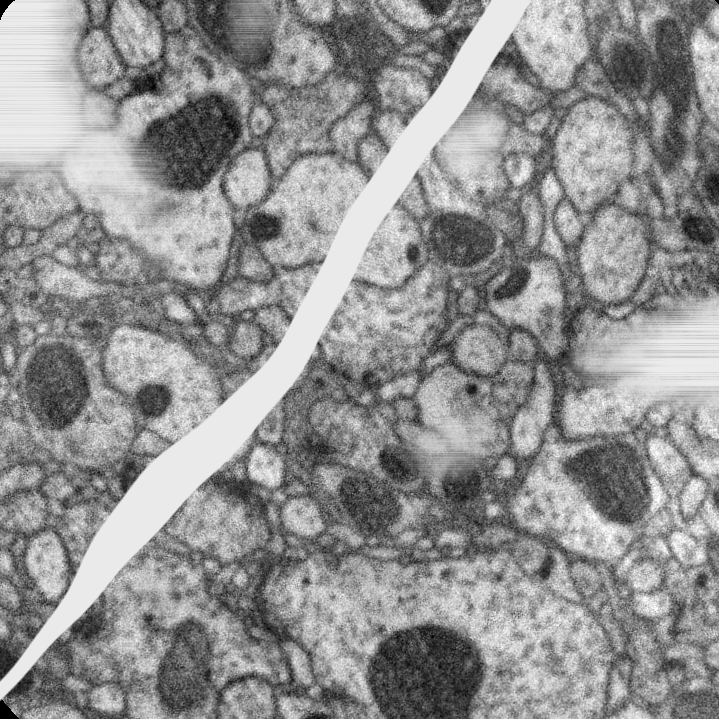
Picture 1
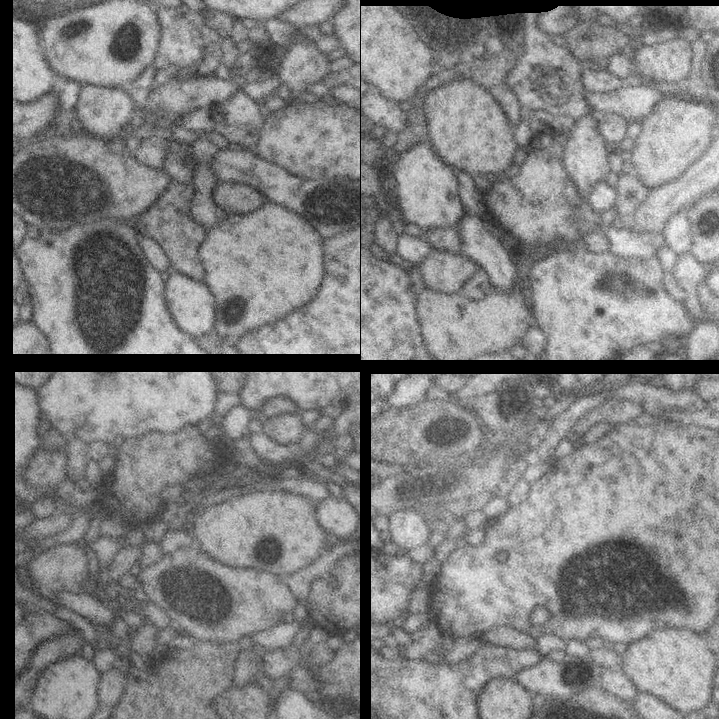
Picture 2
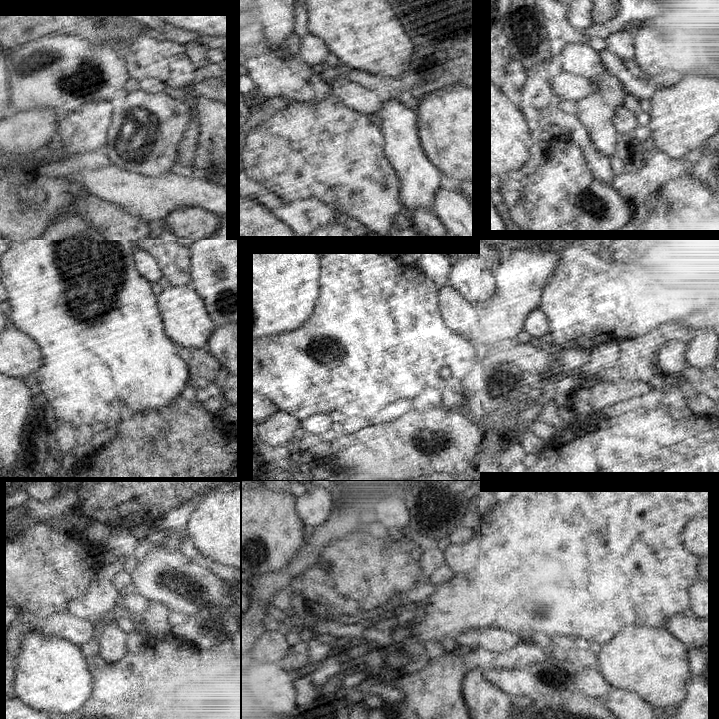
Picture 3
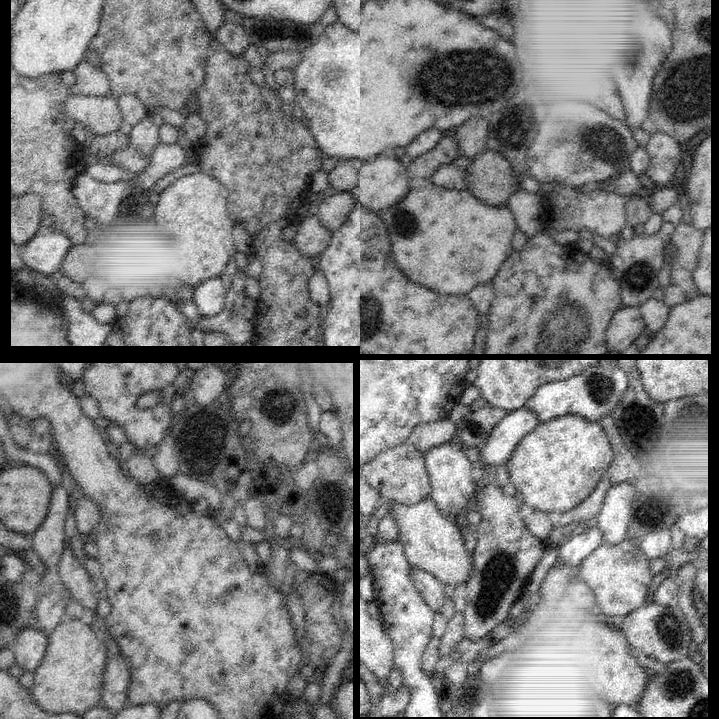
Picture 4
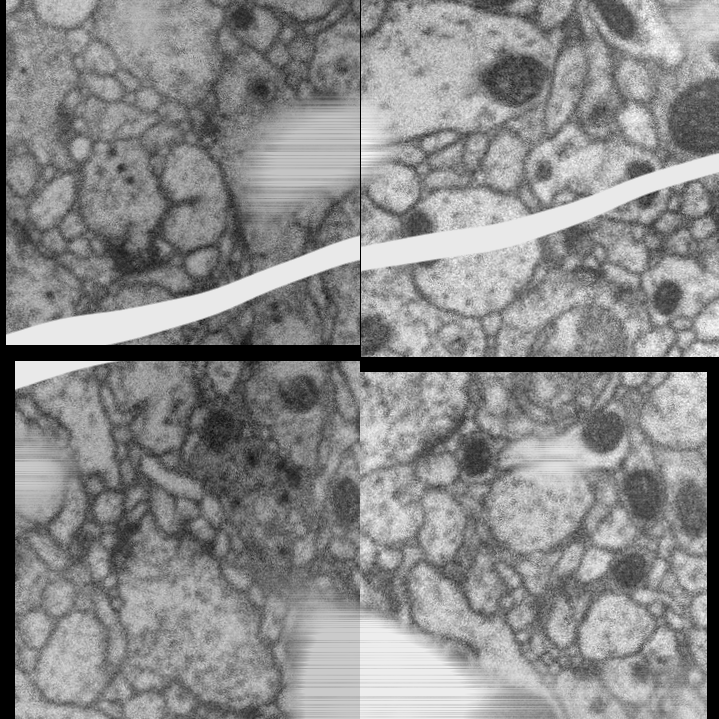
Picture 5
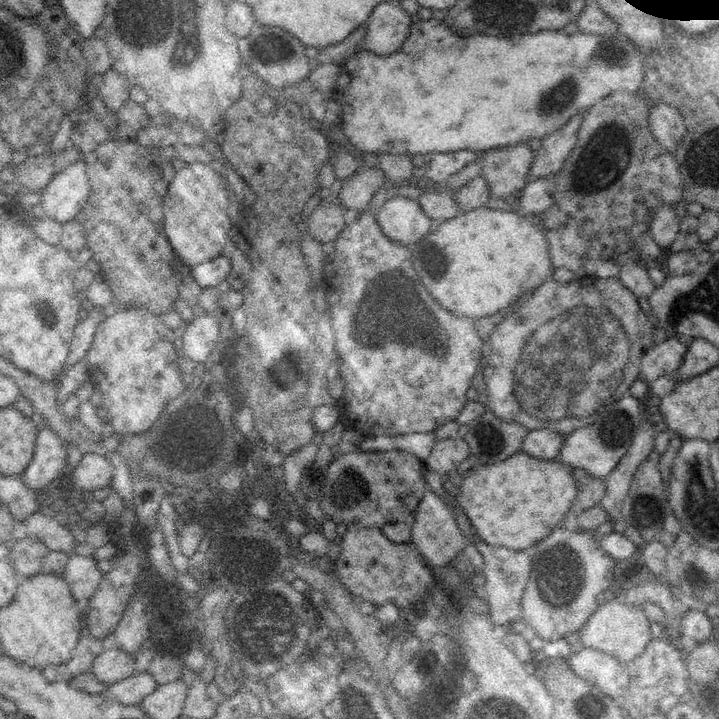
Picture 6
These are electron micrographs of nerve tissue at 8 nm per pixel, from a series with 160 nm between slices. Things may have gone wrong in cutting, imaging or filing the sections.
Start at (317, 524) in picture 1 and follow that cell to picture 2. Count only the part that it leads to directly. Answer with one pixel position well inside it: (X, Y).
(407, 529)

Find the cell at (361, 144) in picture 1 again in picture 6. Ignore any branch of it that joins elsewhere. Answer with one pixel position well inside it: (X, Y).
(504, 169)

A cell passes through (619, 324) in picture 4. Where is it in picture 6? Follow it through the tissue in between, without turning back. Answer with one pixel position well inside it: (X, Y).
(665, 359)

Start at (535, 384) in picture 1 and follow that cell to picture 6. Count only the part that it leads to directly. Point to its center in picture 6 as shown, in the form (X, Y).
(541, 444)

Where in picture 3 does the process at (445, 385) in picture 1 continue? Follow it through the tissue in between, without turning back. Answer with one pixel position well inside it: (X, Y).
(520, 283)

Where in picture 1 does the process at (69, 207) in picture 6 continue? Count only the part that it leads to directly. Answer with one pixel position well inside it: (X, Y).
(46, 561)

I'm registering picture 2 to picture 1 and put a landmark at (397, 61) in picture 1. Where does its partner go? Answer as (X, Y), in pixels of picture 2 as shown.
(209, 108)

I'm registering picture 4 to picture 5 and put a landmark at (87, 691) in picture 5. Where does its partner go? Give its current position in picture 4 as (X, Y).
(86, 702)

